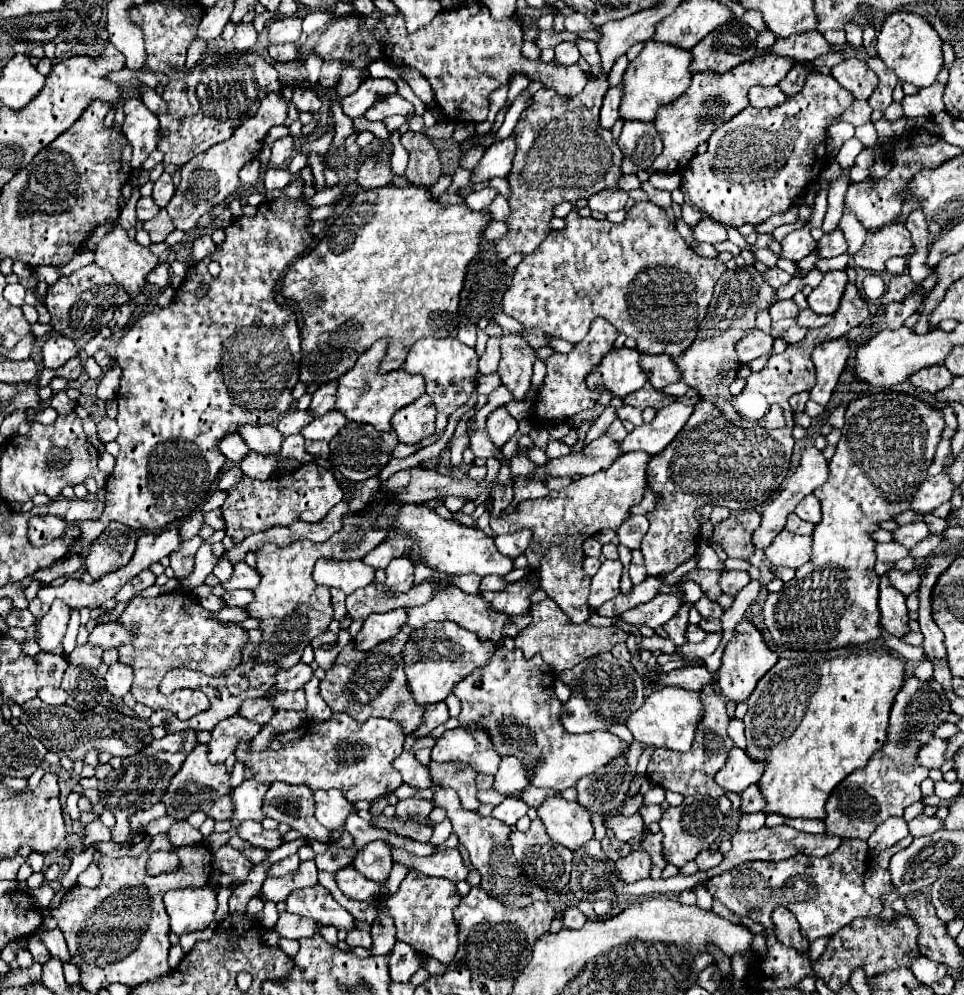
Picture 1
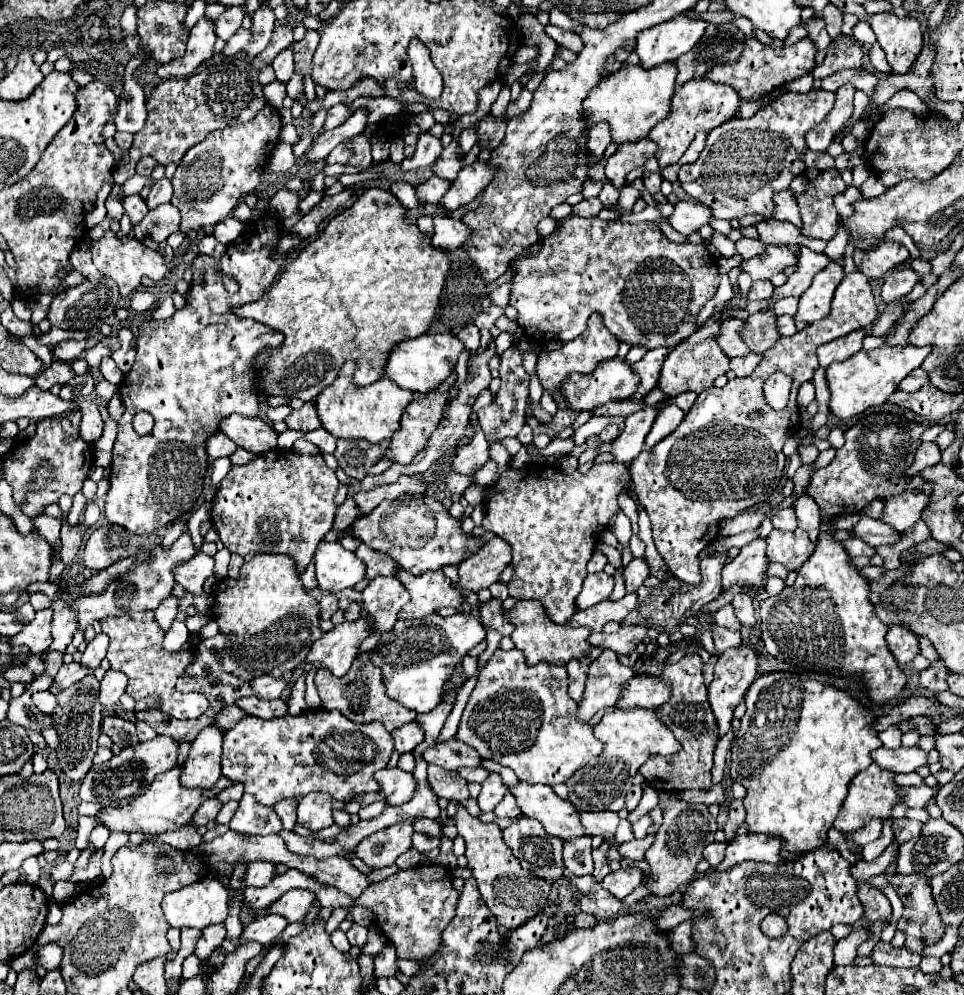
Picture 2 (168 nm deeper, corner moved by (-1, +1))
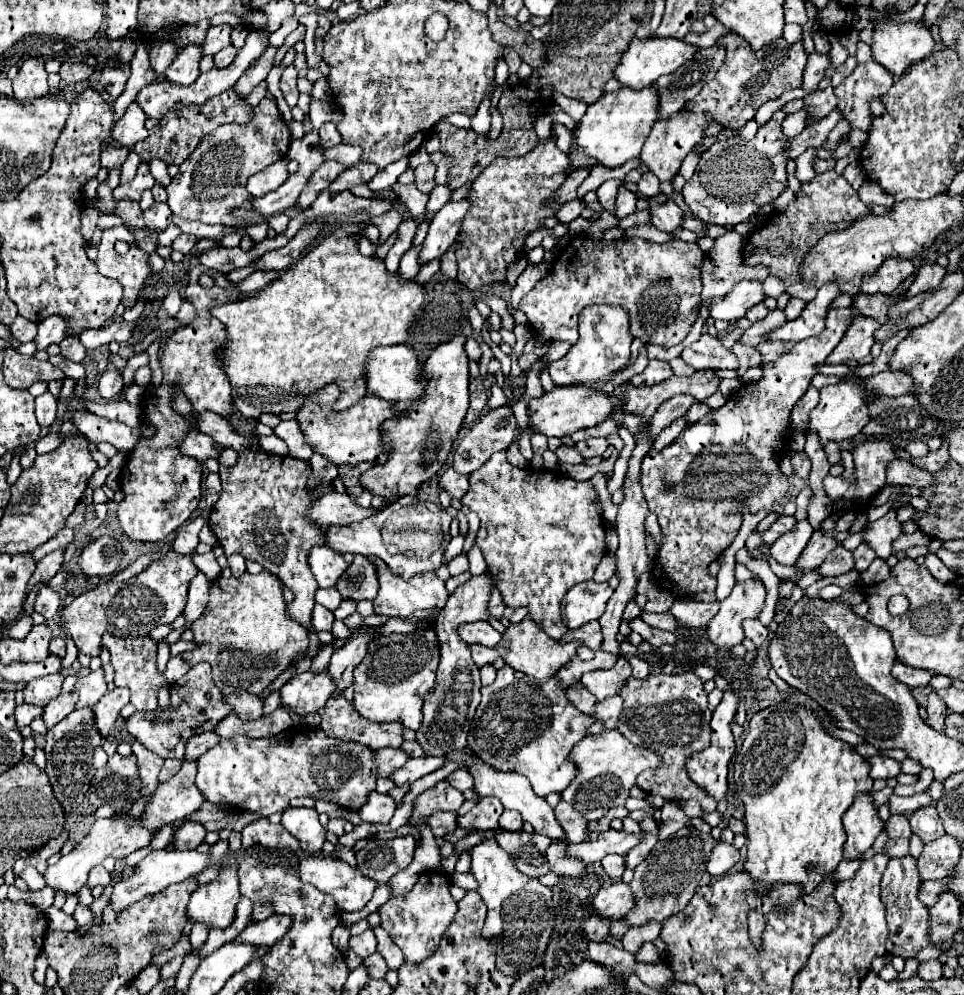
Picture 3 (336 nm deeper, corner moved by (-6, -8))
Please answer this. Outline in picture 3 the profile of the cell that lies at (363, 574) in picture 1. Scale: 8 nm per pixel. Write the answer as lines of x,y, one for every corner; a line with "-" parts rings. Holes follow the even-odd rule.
313,546
307,554
307,562
319,588
331,588
335,584
335,578
339,578
339,574
343,574
343,570
349,566
341,554
329,546

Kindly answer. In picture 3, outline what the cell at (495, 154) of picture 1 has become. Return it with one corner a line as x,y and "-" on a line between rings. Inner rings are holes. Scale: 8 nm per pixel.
461,200
461,202
447,202
435,214
435,218
429,226
427,238
417,256
421,266
425,266
431,260
441,258
449,250
449,246
455,242
455,236
459,232
465,212
467,212
467,200

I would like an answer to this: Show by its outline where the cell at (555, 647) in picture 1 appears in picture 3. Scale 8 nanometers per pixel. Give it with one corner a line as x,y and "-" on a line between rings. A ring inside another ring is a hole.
525,618
519,624
509,624
507,630
503,632
503,640
505,640
503,646
507,648
507,652
503,654
505,664
517,672
537,678
539,682
547,682
551,676
555,676
555,670
559,670
559,666
567,664
571,660
571,654
575,654
575,650
581,646
581,642
559,644
557,640
549,638
543,632
543,628
539,624
535,624
531,618

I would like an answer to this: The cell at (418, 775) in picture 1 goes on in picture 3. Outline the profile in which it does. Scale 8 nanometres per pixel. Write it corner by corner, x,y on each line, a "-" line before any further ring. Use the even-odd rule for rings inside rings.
371,792
367,796
367,802
359,808
359,818
369,824
379,824
379,822
389,822
395,812
395,802
387,798
387,794

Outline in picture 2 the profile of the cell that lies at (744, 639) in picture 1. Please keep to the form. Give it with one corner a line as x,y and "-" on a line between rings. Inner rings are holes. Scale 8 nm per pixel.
740,645
734,649
726,649
714,669
714,681
708,685
708,699
714,711
714,717
718,721
720,727
720,735
724,735
730,729
730,721
732,721
732,711
736,705
740,705
744,701
746,691
750,689
750,685
754,683
758,675
758,653
754,649
750,649
748,645

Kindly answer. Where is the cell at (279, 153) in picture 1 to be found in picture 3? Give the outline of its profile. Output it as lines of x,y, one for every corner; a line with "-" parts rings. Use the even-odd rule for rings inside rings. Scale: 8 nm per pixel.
281,158
281,160
277,160
275,164
267,166
265,170
261,170
261,172
249,176
249,180
247,180
247,192
249,192
253,198
265,196
265,194
277,190
287,178
289,178
287,158

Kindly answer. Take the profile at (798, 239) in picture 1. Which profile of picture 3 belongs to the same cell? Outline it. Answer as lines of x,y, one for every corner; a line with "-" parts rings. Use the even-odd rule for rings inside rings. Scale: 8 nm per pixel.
741,280
727,296
711,298
707,308
713,320
739,320
759,302
763,302
763,282

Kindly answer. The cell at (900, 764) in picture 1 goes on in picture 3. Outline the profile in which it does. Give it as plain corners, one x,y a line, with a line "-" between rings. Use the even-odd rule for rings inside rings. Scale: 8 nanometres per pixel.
859,794
855,804
845,812
843,826
847,842
843,844
843,860
859,860
881,832
881,820
873,806
871,794

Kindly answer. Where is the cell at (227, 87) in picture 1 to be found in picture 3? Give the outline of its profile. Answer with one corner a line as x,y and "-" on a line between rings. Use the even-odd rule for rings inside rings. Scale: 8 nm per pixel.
231,88
215,98
209,98
205,104
199,104
199,106
175,106
175,110
169,110
159,122
149,118
145,122
145,128
149,130
149,138
137,142
133,150
139,154
143,162
151,162
153,158
159,158
165,164
179,166
195,150
201,138
207,136
211,130
223,124
231,124
231,122
243,124
247,122
247,118
251,118
251,106
247,106
243,98
235,98
235,92

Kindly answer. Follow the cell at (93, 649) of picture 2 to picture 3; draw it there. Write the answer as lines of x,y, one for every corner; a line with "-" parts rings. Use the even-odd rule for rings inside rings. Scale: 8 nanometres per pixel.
95,670
95,672
89,672
87,676
79,678
73,692
79,696
75,708
87,708
87,706
95,706
103,694
107,692
107,684
103,680
103,670

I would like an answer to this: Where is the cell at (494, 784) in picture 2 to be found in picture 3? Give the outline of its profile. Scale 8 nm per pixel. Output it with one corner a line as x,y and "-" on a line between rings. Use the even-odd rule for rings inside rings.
481,798
473,810
469,810
465,816
459,816
459,828
461,830
497,830
499,828
499,816
503,812
503,806
497,798

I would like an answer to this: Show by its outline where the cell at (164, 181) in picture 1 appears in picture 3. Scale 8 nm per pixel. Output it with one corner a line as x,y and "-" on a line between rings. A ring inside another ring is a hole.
155,202
149,210
143,212
145,216
145,230
151,232
163,232
171,224
171,210
165,202

